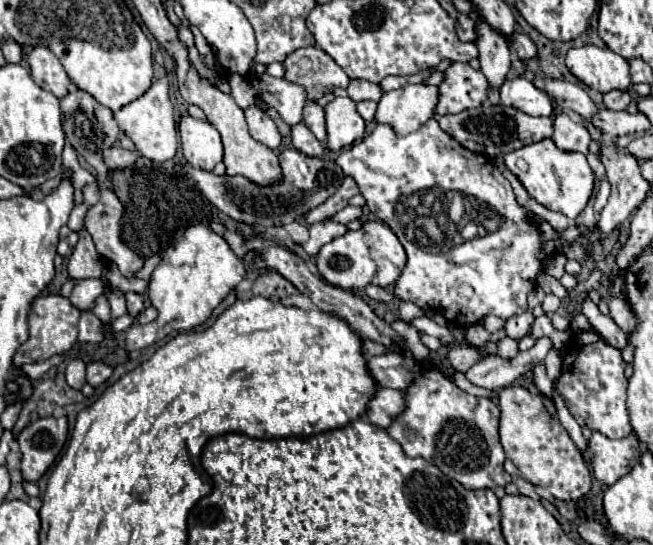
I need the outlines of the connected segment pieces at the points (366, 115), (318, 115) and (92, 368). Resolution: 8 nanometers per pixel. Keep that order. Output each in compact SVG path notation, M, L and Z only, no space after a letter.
M359 101L359 103L357 103L357 111L359 111L359 115L361 115L365 121L373 121L375 109L377 109L377 103L375 103L375 101Z
M307 103L303 109L303 123L307 125L307 129L323 143L327 137L325 131L325 111L321 105L317 103Z
M103 361L97 363L89 363L87 365L87 383L93 387L99 387L101 383L105 383L109 379L109 375L113 373L113 367L109 367Z

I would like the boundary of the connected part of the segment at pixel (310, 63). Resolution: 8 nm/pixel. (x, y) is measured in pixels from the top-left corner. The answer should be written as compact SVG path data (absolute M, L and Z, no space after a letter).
M301 47L289 53L283 61L283 79L301 85L307 91L307 101L319 101L335 87L347 89L347 73L319 47Z

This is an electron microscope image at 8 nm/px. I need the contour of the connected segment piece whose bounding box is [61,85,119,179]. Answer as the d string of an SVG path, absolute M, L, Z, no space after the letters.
M71 85L69 87L69 95L61 99L61 113L63 113L63 131L65 131L65 137L67 141L75 147L77 155L81 155L97 173L97 177L107 177L107 167L103 165L103 159L101 159L101 153L105 149L109 149L117 137L119 137L119 127L113 119L113 113L103 107L101 103L97 103L89 93L81 91L79 87Z

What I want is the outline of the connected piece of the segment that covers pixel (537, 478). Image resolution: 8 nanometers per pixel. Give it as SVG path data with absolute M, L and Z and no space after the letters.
M509 385L499 391L499 437L507 459L521 471L523 479L531 485L547 489L555 499L579 501L591 489L589 467L581 451L561 425L557 409L551 399L541 393L531 393L521 385Z

